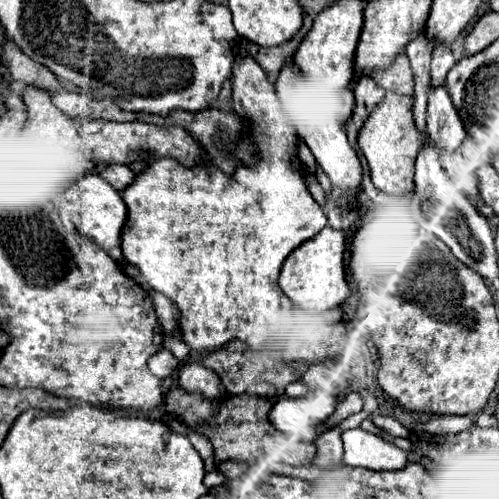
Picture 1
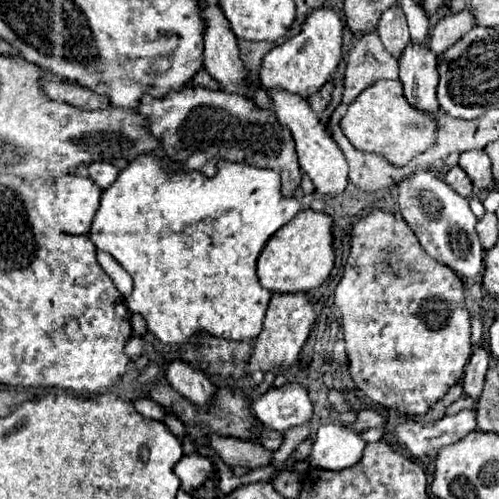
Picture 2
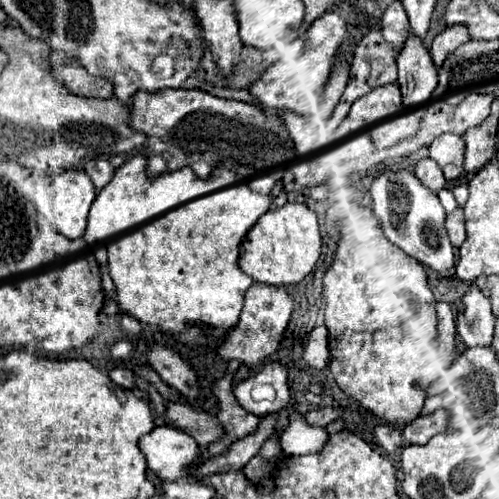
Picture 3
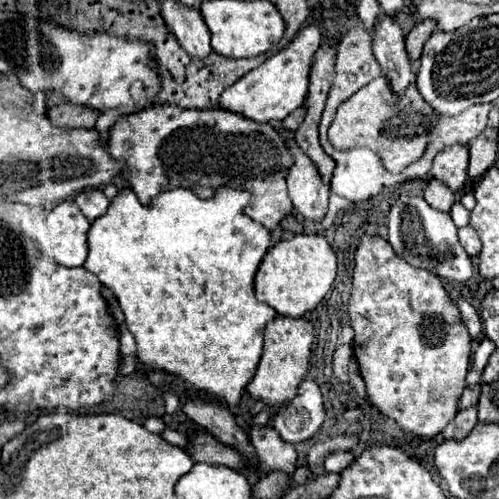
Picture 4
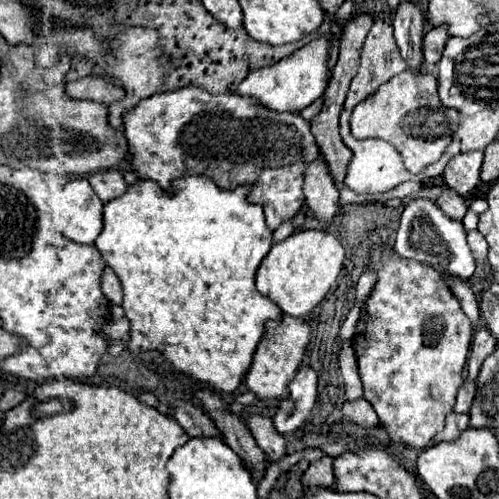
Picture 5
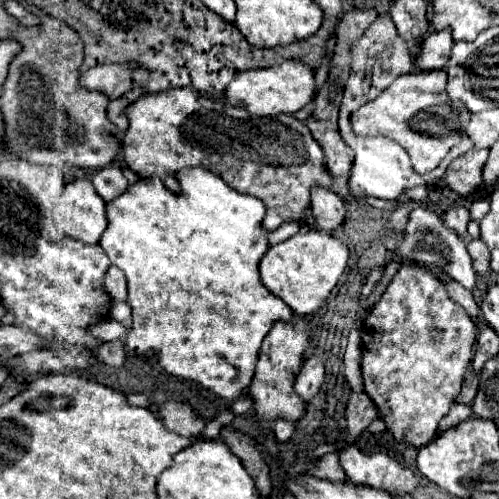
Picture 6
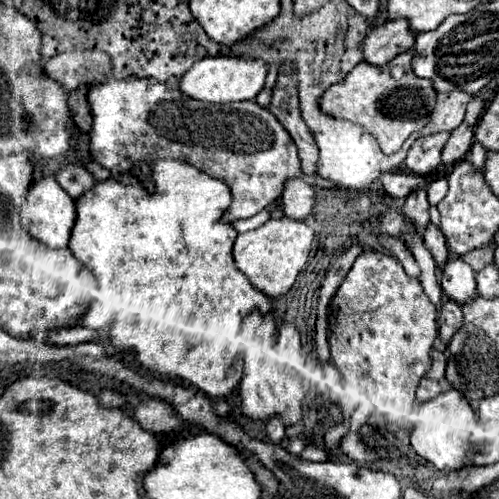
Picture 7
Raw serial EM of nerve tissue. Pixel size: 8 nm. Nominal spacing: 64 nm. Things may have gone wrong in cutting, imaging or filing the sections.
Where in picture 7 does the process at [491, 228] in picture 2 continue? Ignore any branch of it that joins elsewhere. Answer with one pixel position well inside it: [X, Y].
[435, 241]

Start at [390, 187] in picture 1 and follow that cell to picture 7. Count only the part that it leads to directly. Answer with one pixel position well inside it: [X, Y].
[391, 104]

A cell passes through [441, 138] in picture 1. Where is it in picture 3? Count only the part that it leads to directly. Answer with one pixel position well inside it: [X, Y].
[417, 75]

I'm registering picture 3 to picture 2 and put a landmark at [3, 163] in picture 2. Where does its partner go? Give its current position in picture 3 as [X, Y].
[1, 153]

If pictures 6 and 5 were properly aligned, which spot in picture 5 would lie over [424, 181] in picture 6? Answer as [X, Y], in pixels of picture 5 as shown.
[423, 182]

